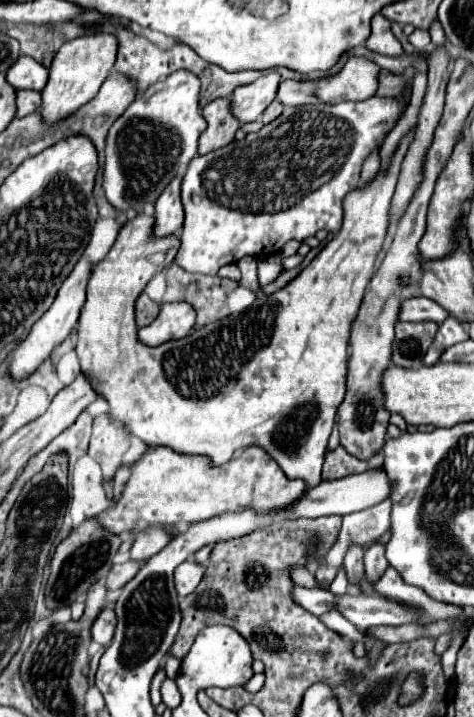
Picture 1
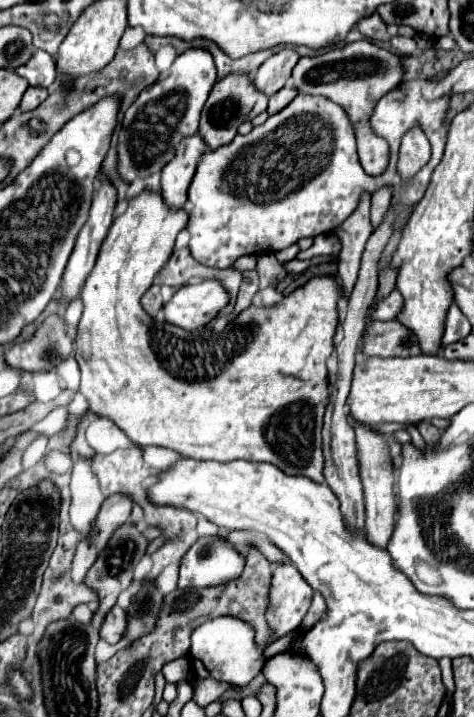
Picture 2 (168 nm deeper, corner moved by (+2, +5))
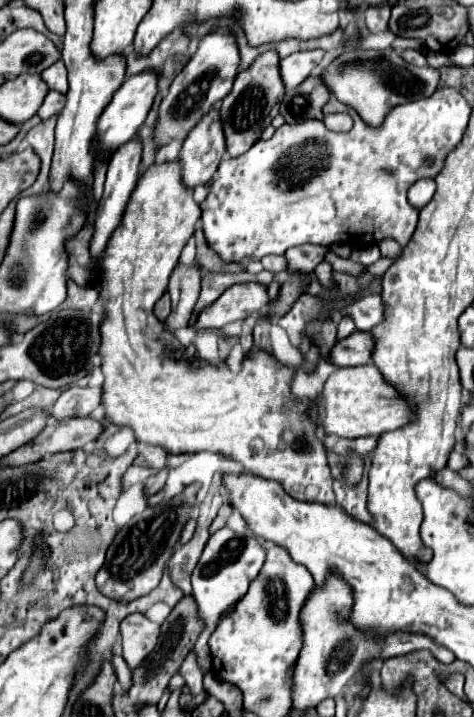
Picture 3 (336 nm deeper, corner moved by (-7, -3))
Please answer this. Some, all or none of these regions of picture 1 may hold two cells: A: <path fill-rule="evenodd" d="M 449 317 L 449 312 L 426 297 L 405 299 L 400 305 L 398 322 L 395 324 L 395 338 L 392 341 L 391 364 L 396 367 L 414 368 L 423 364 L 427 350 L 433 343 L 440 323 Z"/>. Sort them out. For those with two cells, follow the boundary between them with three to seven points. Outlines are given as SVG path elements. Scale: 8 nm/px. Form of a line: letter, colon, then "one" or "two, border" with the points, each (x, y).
A: two, border (398, 322), (431, 320), (438, 324)

